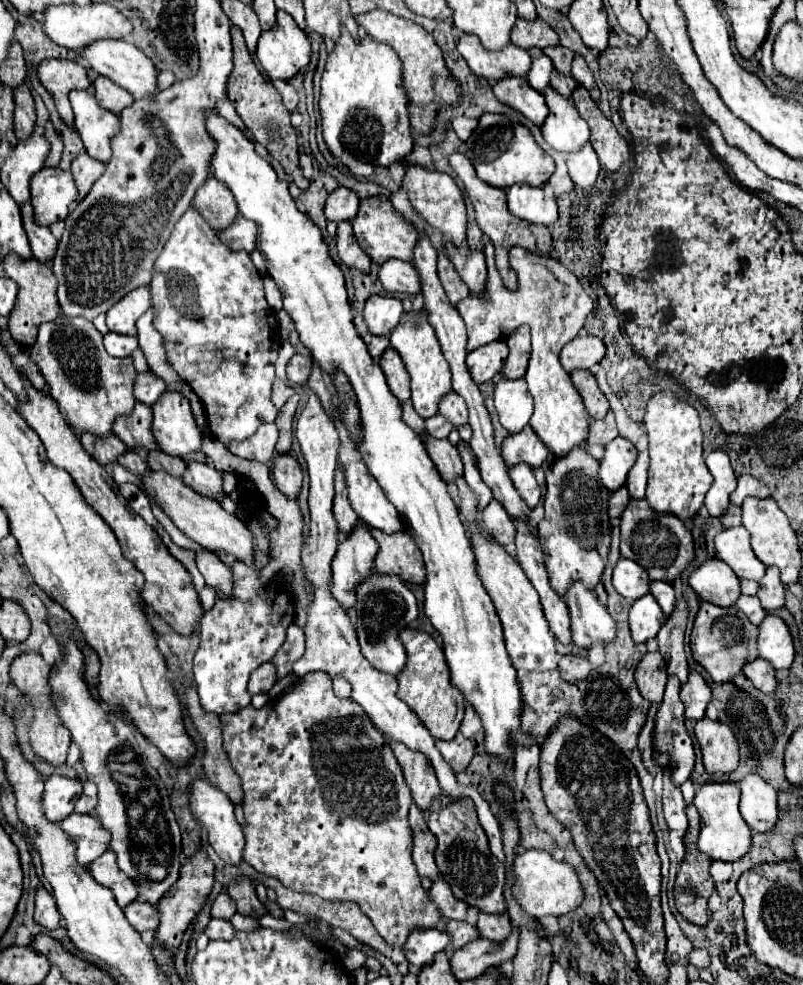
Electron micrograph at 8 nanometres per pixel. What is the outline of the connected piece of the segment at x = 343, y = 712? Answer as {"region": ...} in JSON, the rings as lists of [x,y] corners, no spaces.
{"region":[[[307,672],[299,678],[299,686],[291,690],[289,694],[283,694],[281,698],[269,700],[263,708],[243,708],[235,714],[223,714],[221,716],[223,726],[223,748],[227,752],[227,760],[231,762],[231,768],[241,778],[243,788],[243,806],[245,806],[245,824],[243,836],[245,836],[245,848],[243,848],[243,860],[251,864],[257,872],[263,876],[271,876],[279,880],[285,888],[295,892],[307,892],[315,894],[323,900],[339,900],[339,902],[355,902],[363,910],[363,914],[373,922],[375,930],[395,946],[403,946],[407,942],[407,936],[417,928],[431,928],[441,922],[439,910],[431,904],[427,892],[421,888],[421,878],[415,870],[415,864],[411,860],[411,828],[407,822],[407,812],[413,802],[411,792],[405,784],[401,766],[397,764],[389,744],[385,742],[383,734],[371,724],[369,716],[363,712],[359,704],[351,698],[337,698],[333,694],[331,676],[327,672]]]}

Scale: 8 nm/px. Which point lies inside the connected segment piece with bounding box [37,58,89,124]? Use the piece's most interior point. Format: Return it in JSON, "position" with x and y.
{"position":[59,77]}

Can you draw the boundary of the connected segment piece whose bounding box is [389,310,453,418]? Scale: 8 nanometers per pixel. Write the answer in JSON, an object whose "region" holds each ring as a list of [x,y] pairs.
{"region":[[[411,310],[403,312],[401,322],[391,332],[391,346],[399,352],[401,360],[405,362],[405,368],[411,376],[411,402],[415,412],[421,418],[431,418],[439,412],[439,400],[451,392],[451,372],[449,366],[441,354],[441,346],[437,342],[435,330],[431,330],[431,324],[427,322],[425,310]]]}

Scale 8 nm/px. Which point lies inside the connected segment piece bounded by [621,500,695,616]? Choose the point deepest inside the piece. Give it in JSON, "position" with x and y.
{"position":[660,544]}

